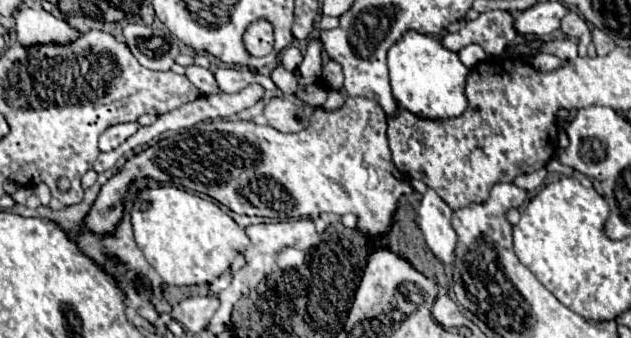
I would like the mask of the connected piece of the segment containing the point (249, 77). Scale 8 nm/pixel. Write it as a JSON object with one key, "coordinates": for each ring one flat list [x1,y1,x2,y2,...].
{"coordinates":[[220,67,216,69,214,73,220,89,224,93,238,93,242,91,244,87,252,85,252,83,260,83,264,89,268,91,274,91,276,85,272,83,270,77,266,75,260,75,256,71,250,71,250,69,236,69,236,67]]}

